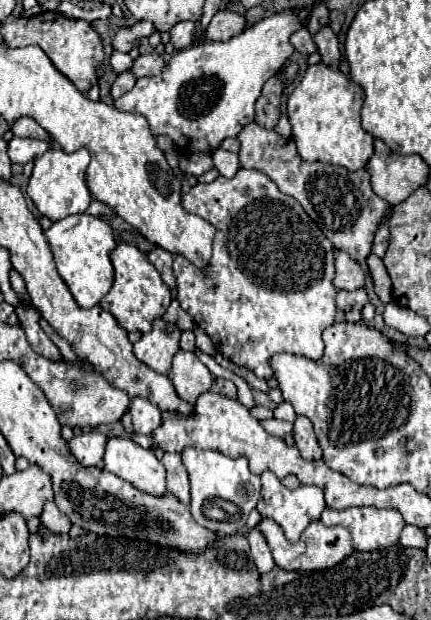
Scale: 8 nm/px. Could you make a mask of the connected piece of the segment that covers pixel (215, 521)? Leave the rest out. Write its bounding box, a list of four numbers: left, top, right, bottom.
[182,446,260,534]

